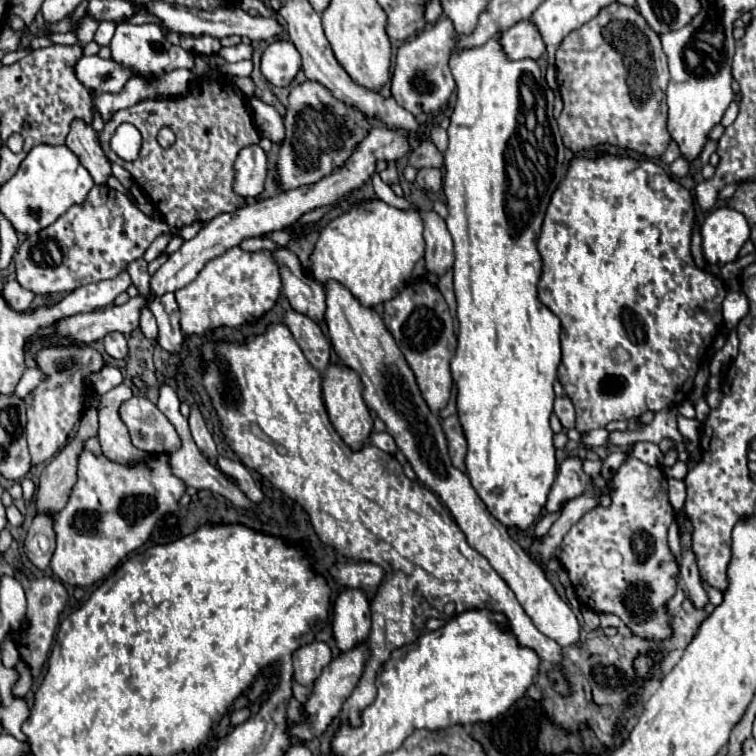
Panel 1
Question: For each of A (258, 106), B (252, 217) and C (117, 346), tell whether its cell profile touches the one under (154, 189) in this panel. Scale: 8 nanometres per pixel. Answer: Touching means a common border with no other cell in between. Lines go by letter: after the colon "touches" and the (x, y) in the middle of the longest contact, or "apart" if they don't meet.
A: touches (252, 117)
B: touches (221, 213)
C: apart

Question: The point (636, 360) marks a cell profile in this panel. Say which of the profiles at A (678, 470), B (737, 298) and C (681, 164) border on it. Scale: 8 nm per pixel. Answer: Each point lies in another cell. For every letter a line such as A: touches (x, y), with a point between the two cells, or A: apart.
A: apart
B: touches (721, 309)
C: touches (671, 174)

